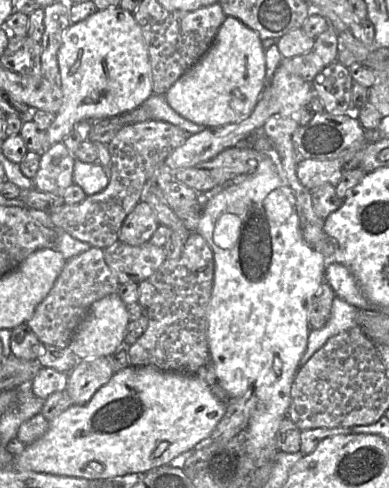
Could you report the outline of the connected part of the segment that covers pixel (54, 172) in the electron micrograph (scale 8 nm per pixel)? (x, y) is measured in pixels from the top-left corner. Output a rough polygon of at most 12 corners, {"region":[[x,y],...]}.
{"region":[[62,143],[40,156],[34,188],[63,196],[74,183],[75,157]]}

